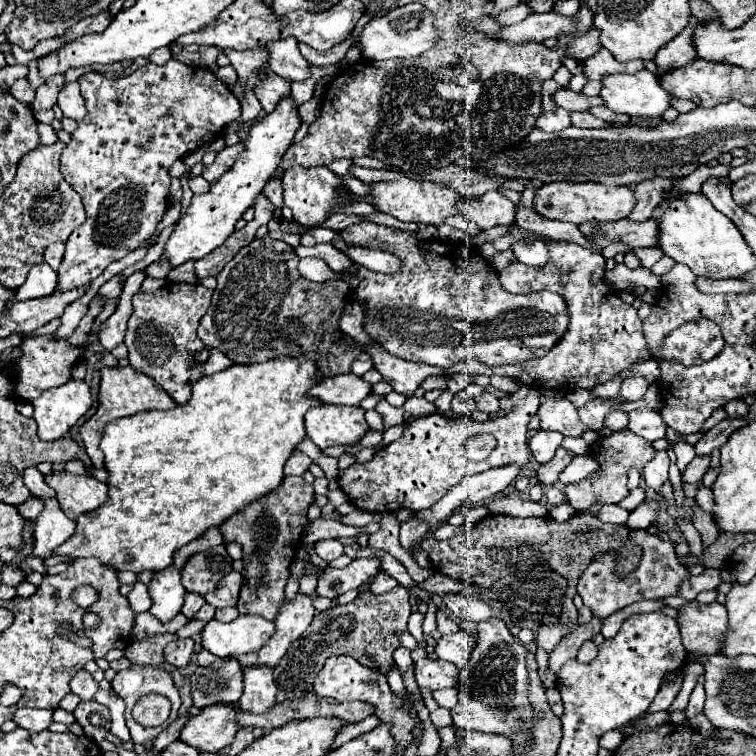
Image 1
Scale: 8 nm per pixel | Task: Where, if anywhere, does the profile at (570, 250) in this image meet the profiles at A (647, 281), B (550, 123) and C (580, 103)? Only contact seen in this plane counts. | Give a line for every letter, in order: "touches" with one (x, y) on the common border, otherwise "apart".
A: touches (609, 283)
B: apart
C: apart

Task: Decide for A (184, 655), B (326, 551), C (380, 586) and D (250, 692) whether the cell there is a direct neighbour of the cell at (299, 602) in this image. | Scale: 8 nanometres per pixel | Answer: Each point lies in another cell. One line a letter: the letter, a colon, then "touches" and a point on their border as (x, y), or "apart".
A: apart
B: apart
C: apart
D: touches (259, 664)

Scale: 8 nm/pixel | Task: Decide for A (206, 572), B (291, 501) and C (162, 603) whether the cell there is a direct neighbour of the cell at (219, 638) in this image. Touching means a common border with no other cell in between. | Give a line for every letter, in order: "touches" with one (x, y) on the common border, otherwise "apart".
A: apart
B: touches (257, 615)
C: apart

